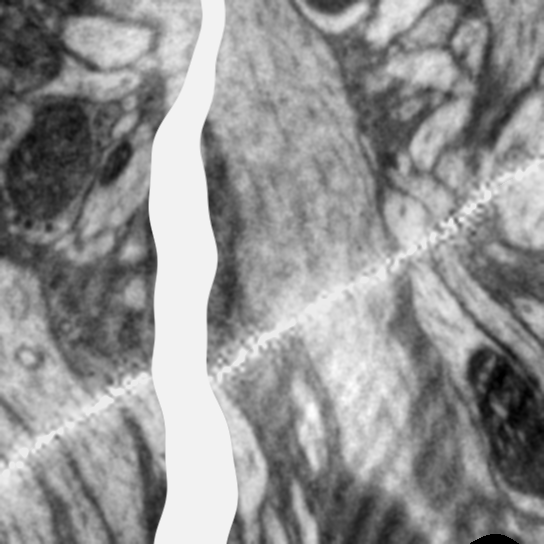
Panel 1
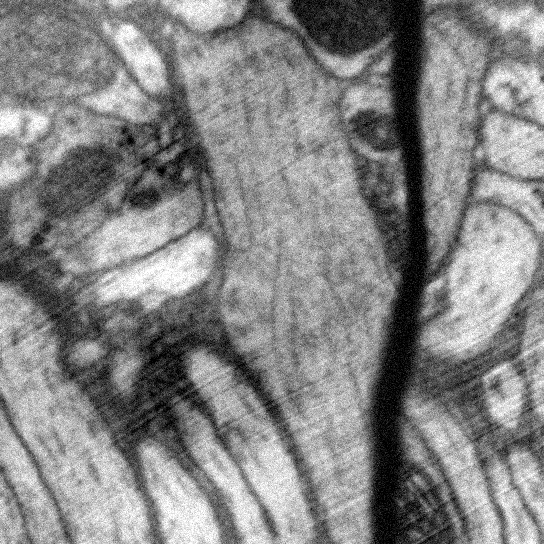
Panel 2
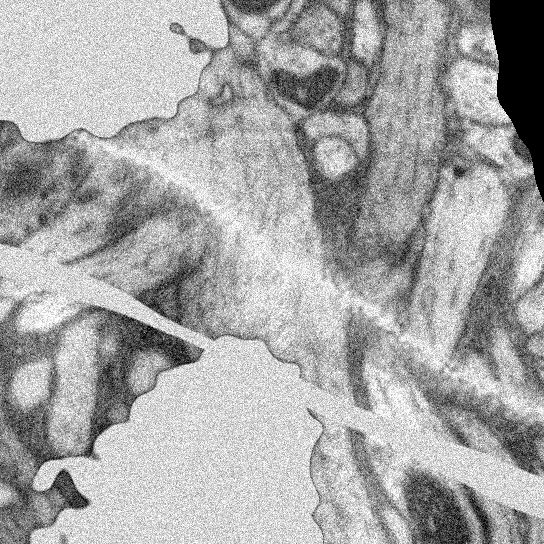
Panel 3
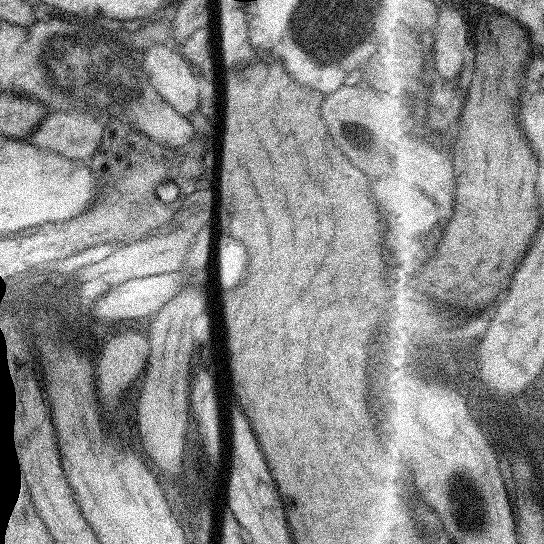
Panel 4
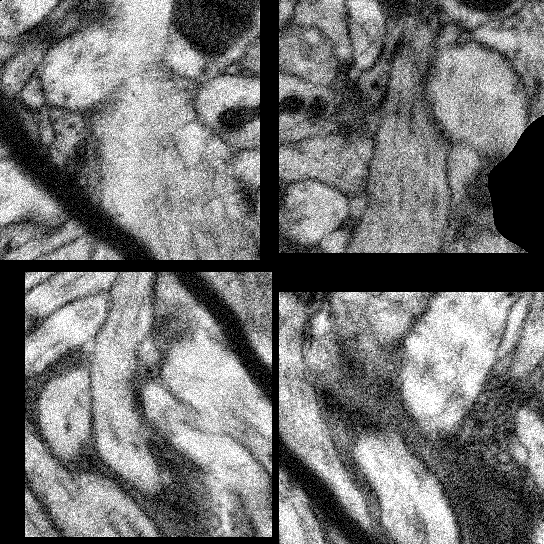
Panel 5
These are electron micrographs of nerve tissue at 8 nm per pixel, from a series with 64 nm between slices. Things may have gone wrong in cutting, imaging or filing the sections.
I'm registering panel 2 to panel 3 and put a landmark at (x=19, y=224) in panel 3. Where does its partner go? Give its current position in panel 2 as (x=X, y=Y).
(x=74, y=221)

